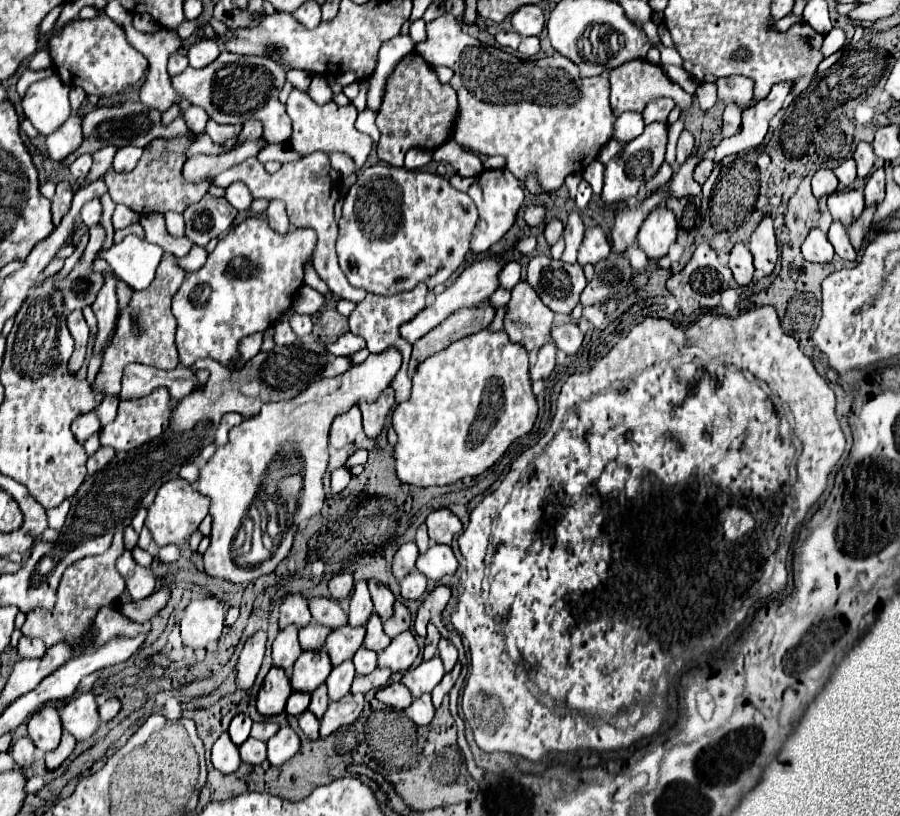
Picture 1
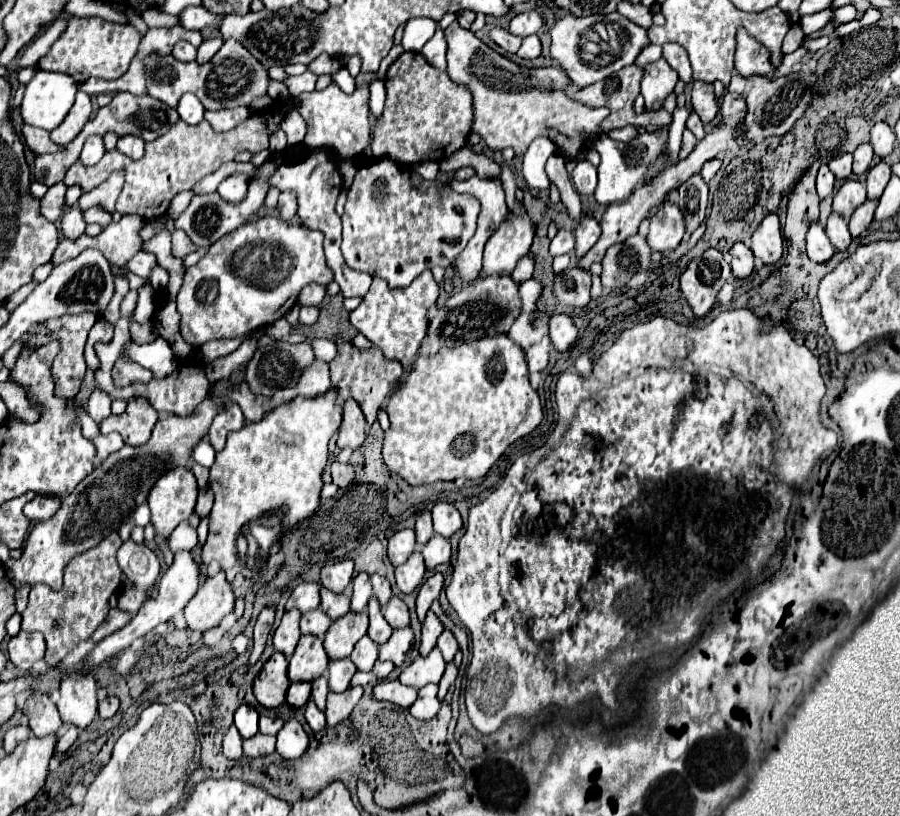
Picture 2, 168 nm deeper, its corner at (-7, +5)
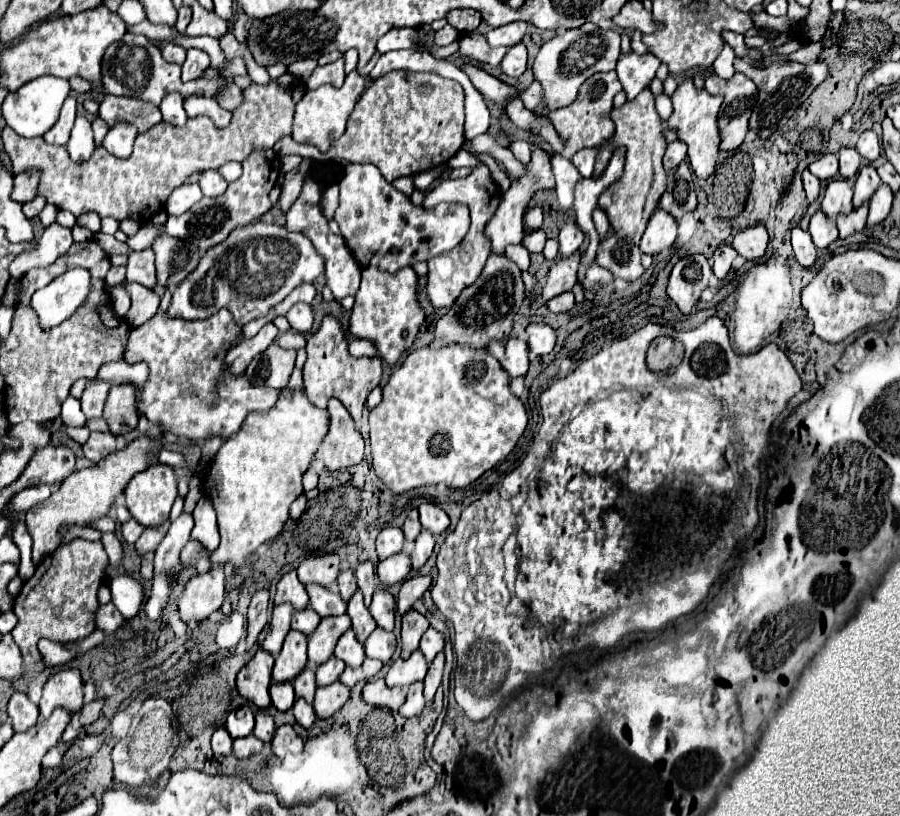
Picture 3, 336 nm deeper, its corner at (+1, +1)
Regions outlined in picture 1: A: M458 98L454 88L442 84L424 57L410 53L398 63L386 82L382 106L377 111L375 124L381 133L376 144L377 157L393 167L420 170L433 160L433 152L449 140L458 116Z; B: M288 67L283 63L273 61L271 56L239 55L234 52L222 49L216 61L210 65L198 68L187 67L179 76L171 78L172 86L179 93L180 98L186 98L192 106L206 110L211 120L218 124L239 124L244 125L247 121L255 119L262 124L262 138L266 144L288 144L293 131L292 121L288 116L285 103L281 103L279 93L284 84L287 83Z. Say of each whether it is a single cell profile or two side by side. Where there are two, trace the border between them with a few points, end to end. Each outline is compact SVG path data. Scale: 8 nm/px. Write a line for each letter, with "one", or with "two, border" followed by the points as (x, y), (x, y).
A: two, border (432, 152), (423, 147), (412, 146), (404, 155), (403, 166)
B: one

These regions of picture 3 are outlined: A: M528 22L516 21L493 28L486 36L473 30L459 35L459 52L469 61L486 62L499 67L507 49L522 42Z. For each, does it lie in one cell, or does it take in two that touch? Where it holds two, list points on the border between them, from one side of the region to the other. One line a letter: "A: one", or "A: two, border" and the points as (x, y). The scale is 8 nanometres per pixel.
A: two, border (486, 36), (485, 39), (491, 45), (505, 46), (507, 48)

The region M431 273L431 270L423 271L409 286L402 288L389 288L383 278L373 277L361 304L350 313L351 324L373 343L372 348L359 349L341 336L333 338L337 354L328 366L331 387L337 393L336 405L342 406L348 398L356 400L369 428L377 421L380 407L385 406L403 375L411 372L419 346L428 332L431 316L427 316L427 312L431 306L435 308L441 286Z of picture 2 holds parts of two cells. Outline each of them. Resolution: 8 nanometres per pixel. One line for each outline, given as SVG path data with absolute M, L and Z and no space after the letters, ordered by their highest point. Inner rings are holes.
M431 270L423 271L409 286L402 288L389 288L383 278L373 277L361 304L350 313L351 324L358 333L380 348L385 358L401 363L405 374L411 372L419 346L428 332L431 316L427 316L427 312L431 306L435 308L439 298L441 285L435 282L431 273Z
M335 336L332 342L336 344L337 354L328 366L331 387L335 388L337 393L336 405L342 406L348 398L356 400L370 428L377 421L380 407L385 406L388 397L396 390L398 382L405 374L403 365L397 363L397 360L385 358L382 350L374 345L372 348L359 349L352 341L343 340L341 336Z

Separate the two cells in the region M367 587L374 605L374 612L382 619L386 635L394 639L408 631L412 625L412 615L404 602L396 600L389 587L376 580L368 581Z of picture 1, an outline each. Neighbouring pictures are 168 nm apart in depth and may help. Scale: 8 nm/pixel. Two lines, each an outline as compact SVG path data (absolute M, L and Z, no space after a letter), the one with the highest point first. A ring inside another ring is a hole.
M376 580L367 582L372 602L374 605L374 612L378 614L383 621L390 620L394 615L394 602L396 597L387 585L380 584Z
M396 600L394 602L394 615L390 620L383 621L383 629L388 637L394 639L401 633L408 631L412 625L412 615L410 615L409 608L404 602Z

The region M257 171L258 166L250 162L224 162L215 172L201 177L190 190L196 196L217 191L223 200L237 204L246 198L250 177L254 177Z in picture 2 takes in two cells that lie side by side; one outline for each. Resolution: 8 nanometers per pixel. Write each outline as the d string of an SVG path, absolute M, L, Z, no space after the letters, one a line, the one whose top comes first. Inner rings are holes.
M224 162L224 164L221 164L221 166L215 170L215 172L208 174L208 176L201 177L201 180L198 180L190 190L196 196L212 194L213 192L216 192L216 188L220 182L229 176L230 173L241 172L247 174L247 176L254 177L257 174L257 171L258 166L250 164L250 162Z
M237 172L230 173L220 184L217 186L216 191L223 200L237 204L238 201L244 200L247 195L247 185L250 176L247 174Z

